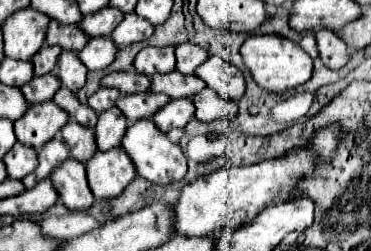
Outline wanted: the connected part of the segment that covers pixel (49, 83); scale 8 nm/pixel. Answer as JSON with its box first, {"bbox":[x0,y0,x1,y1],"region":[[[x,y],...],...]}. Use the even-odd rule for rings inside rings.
{"bbox":[21,72,61,104],"region":[[[49,72],[45,76],[35,76],[31,82],[27,82],[21,92],[25,94],[27,102],[31,104],[39,104],[39,102],[47,102],[47,100],[53,100],[53,94],[59,90],[61,86],[61,80],[55,78],[57,74]]]}

